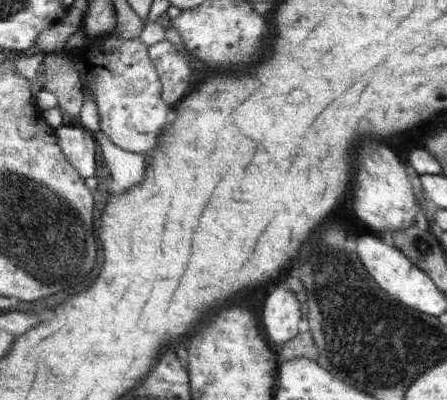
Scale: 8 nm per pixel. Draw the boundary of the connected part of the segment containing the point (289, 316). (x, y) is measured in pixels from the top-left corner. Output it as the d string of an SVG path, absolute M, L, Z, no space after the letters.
M281 282L261 306L261 322L264 322L265 333L273 344L291 341L298 335L301 322L301 301Z

